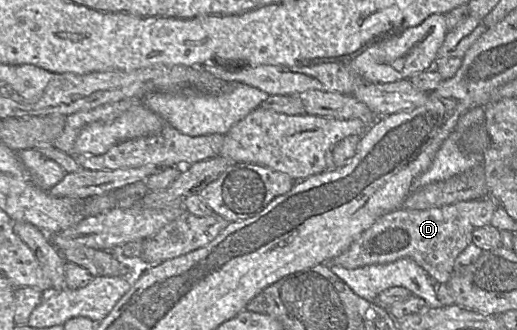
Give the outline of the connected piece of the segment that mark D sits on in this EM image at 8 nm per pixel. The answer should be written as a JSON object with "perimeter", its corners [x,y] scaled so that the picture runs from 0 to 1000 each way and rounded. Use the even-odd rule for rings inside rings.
{"perimeter":[[[946,594],[830,633],[774,627],[735,658],[634,803],[689,815],[710,803],[750,800],[791,779],[814,806],[839,855],[863,858],[876,821],[882,779],[911,736],[913,703],[921,691],[946,682],[961,630],[963,618]]]}

